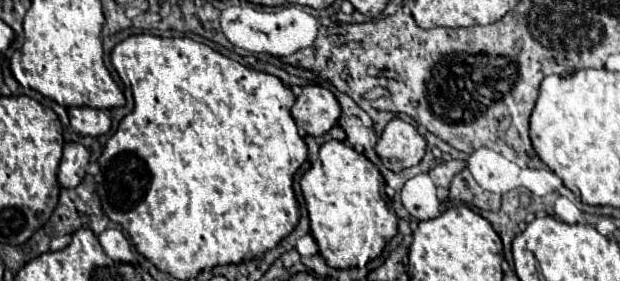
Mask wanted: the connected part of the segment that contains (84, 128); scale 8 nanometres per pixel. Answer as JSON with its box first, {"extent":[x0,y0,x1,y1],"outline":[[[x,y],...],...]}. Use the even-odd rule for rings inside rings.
{"extent":[68,107,112,137],"outline":[[[76,107],[76,109],[68,109],[70,115],[70,125],[76,133],[80,135],[90,135],[90,137],[98,137],[110,131],[112,121],[108,117],[106,111],[102,109],[90,109],[90,107]]]}

